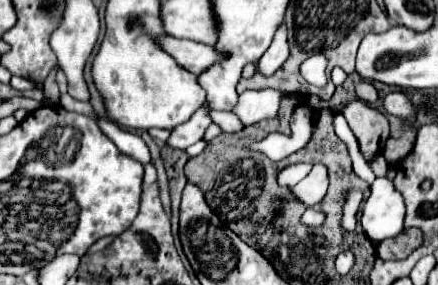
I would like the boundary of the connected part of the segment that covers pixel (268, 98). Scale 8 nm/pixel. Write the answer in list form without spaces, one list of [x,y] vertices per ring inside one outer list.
[[[259,89],[259,91],[243,91],[235,113],[243,121],[243,125],[255,125],[263,119],[271,119],[277,115],[279,105],[285,97],[293,97],[293,93],[281,93],[275,89]]]

